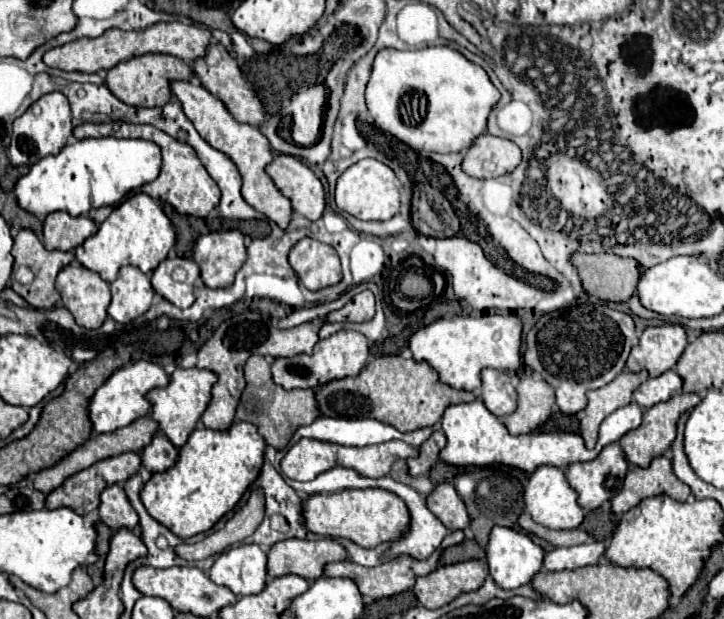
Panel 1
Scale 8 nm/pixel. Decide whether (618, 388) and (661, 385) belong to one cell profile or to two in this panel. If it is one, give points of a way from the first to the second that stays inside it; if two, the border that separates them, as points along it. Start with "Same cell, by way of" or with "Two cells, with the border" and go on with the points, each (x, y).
Two cells, with the border (633, 401), (636, 390), (638, 390), (638, 388), (646, 380), (648, 380), (648, 378), (651, 377)

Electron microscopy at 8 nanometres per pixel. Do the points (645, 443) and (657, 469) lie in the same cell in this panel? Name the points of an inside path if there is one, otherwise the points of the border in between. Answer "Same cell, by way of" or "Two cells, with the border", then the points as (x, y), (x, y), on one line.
Two cells, with the border (630, 466), (647, 468), (650, 462), (654, 461), (654, 458), (668, 454)

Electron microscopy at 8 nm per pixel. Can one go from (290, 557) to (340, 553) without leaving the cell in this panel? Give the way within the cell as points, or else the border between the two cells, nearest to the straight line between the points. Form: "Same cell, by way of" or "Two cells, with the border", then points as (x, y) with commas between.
Same cell, by way of (300, 554)

